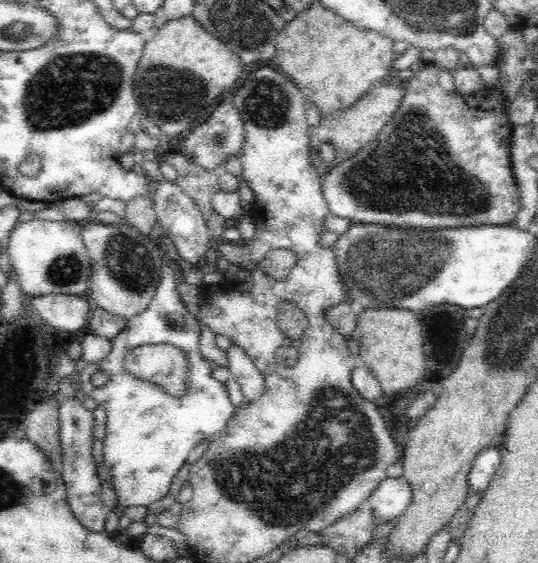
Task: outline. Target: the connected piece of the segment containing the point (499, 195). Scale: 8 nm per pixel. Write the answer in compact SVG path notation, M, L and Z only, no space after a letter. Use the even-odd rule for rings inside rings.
M426 63L422 69L415 73L409 79L408 86L404 86L404 96L400 106L390 122L380 131L378 138L366 144L354 156L342 162L332 165L332 168L324 174L322 179L322 192L325 197L329 214L347 218L352 223L392 225L406 228L460 228L462 226L484 226L484 224L493 224L494 226L512 226L516 222L518 210L520 210L519 188L516 187L516 179L513 173L513 164L510 160L510 138L513 134L513 124L508 119L508 109L504 95L500 90L492 91L484 87L476 94L466 95L460 91L446 91L438 81L439 68Z

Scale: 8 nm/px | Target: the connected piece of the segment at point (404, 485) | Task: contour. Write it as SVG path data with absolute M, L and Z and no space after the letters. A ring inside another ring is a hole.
M386 478L369 496L370 509L378 524L398 518L408 508L412 498L410 484L402 478Z

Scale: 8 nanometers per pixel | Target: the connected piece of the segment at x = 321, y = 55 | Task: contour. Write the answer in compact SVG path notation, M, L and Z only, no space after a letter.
M314 1L312 6L286 22L284 28L276 35L276 51L271 66L279 73L289 77L302 90L306 102L313 103L320 110L321 118L351 107L373 86L382 82L384 76L390 75L397 55L392 49L393 42L376 31L370 31L348 23L340 15L323 8Z

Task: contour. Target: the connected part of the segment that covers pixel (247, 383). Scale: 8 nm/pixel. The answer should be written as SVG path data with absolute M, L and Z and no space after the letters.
M232 344L228 348L228 369L232 379L241 387L243 399L248 402L255 401L260 398L264 392L265 381L258 368L251 362L248 354L239 348L236 344Z

